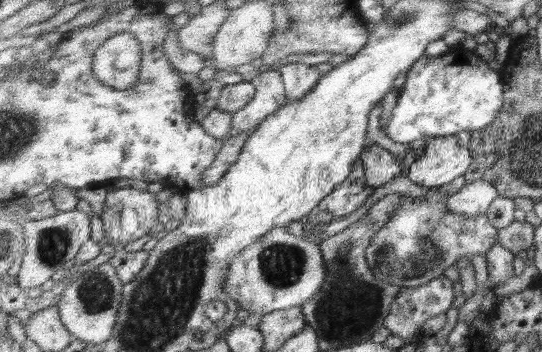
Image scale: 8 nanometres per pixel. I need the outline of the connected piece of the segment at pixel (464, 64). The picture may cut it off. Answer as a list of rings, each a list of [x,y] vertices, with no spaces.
[[[458,48],[437,57],[425,55],[413,65],[407,73],[407,83],[402,88],[399,106],[393,111],[393,119],[382,125],[382,129],[393,141],[406,145],[421,137],[479,132],[492,125],[505,105],[502,72],[489,67],[489,62],[475,50]]]

